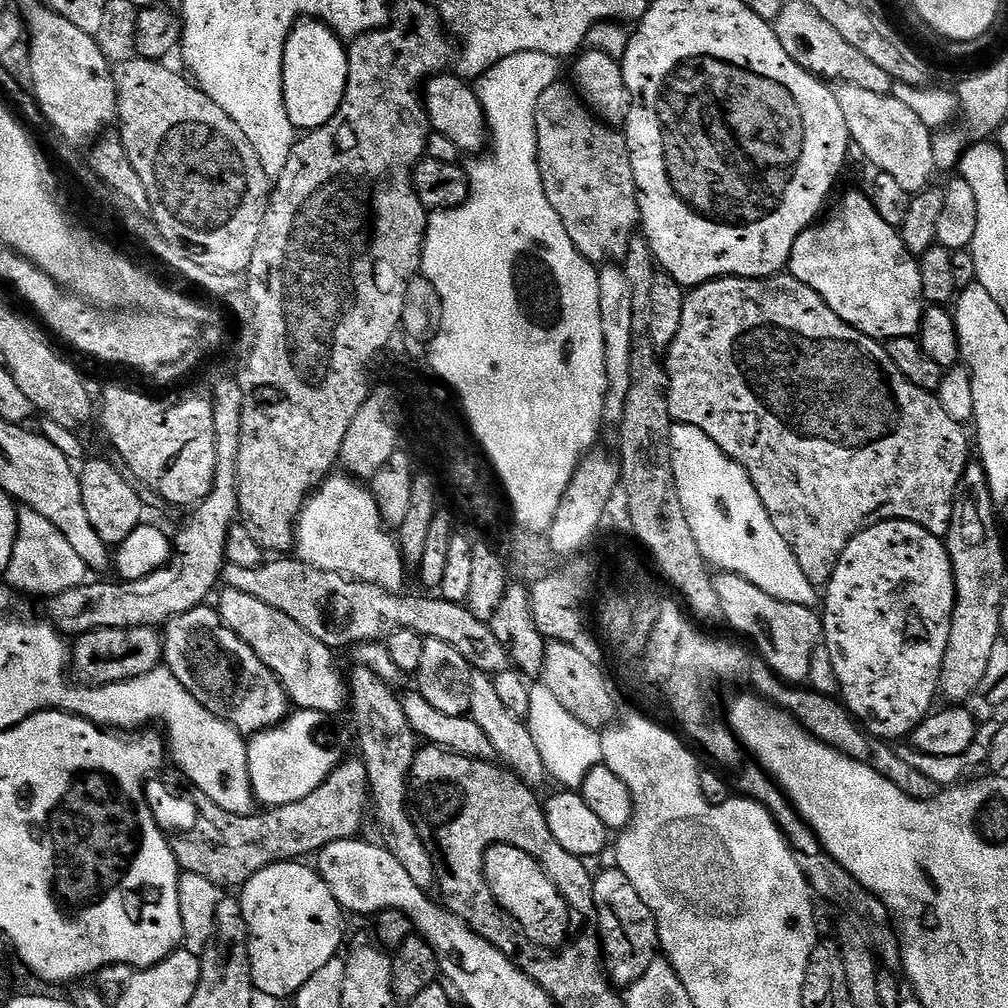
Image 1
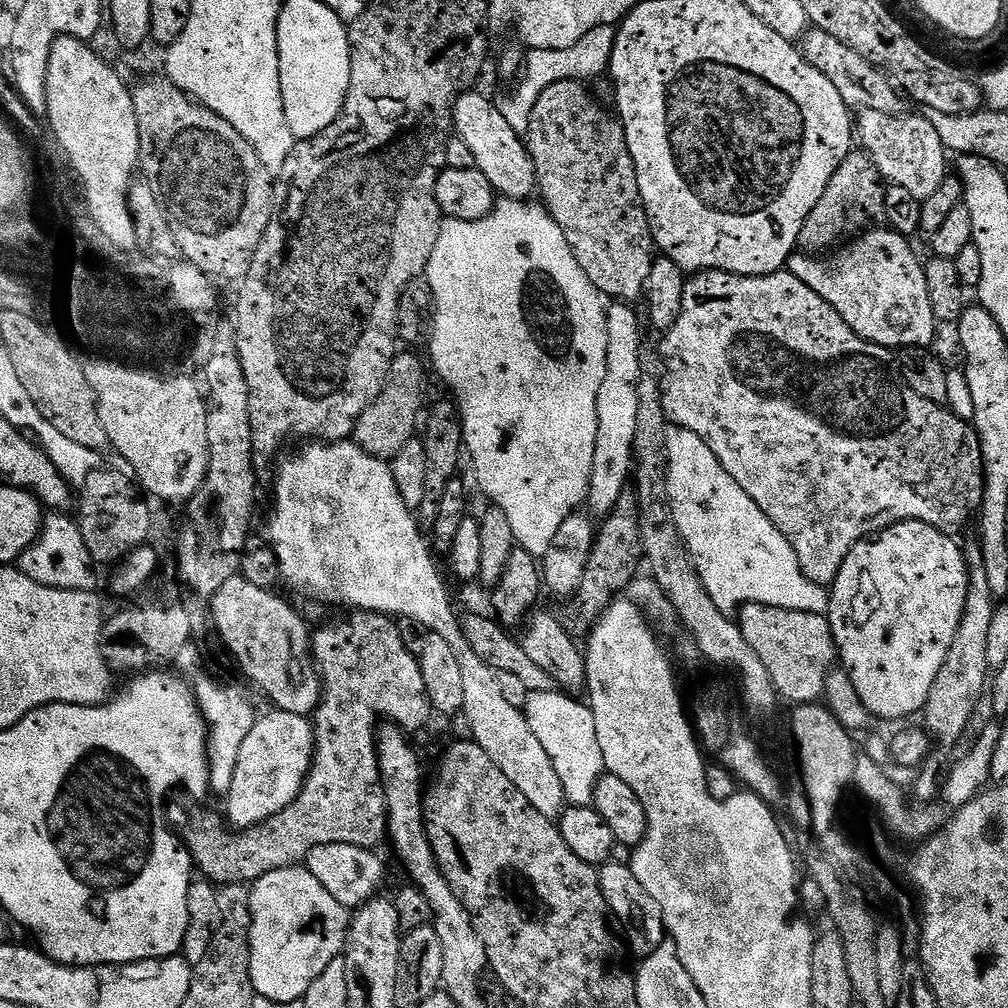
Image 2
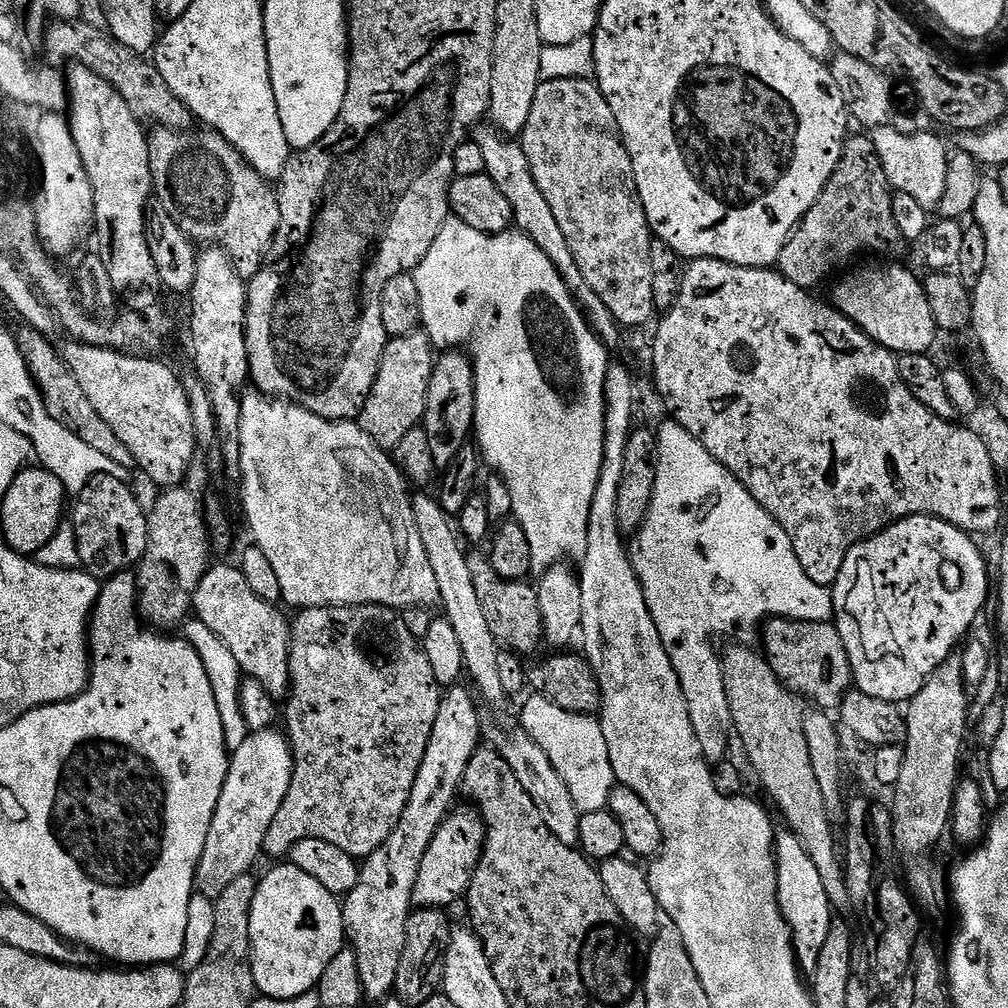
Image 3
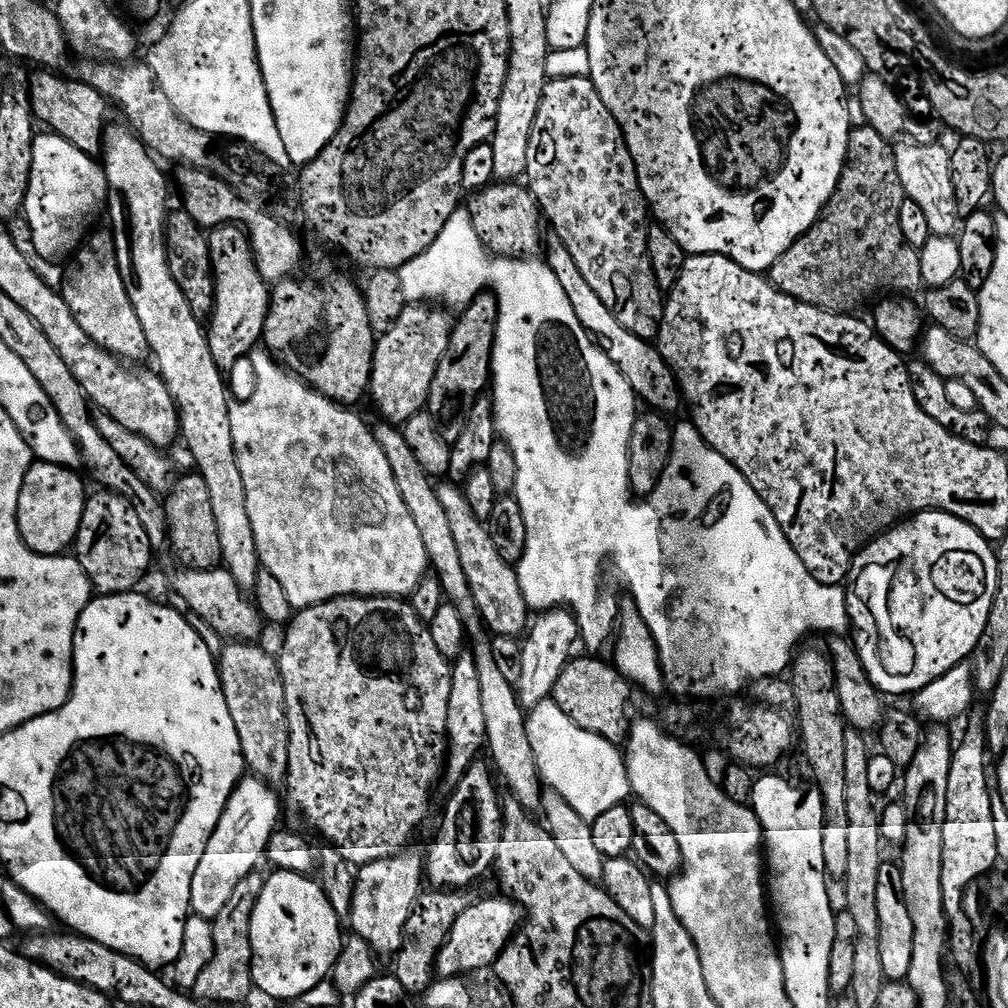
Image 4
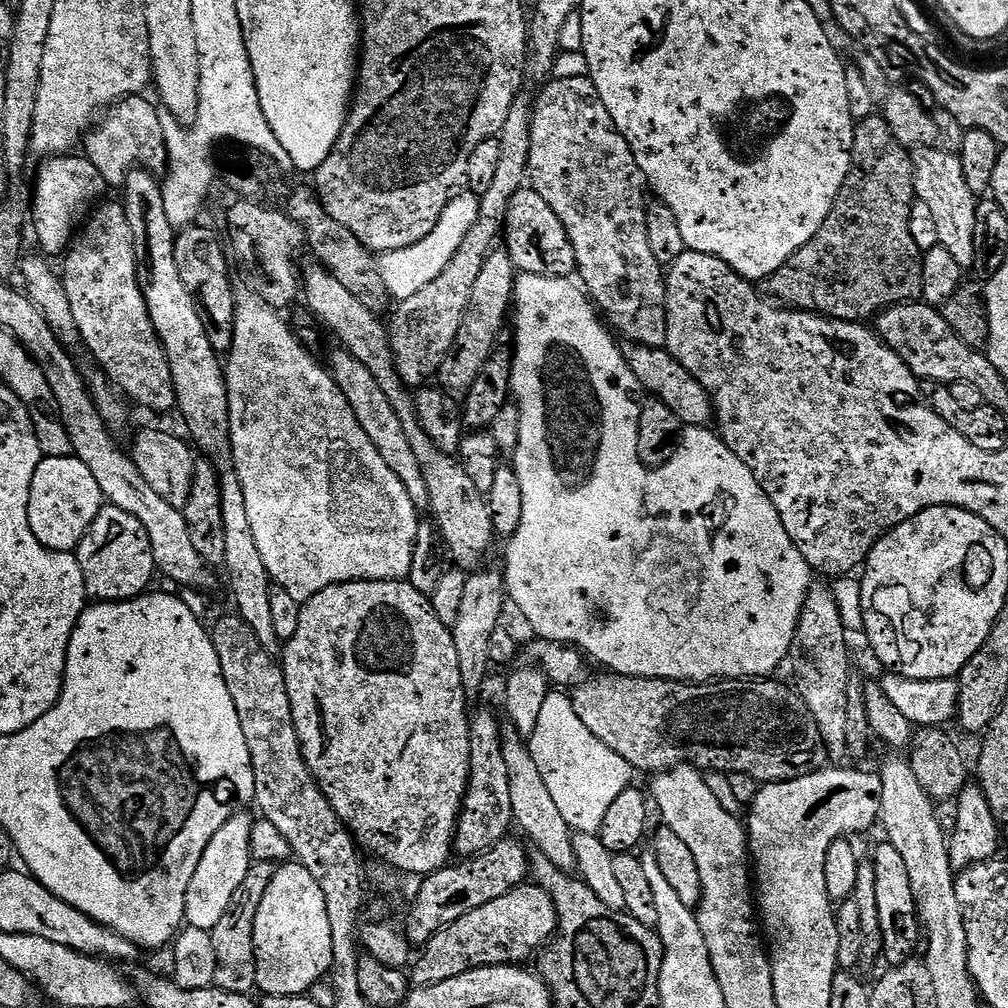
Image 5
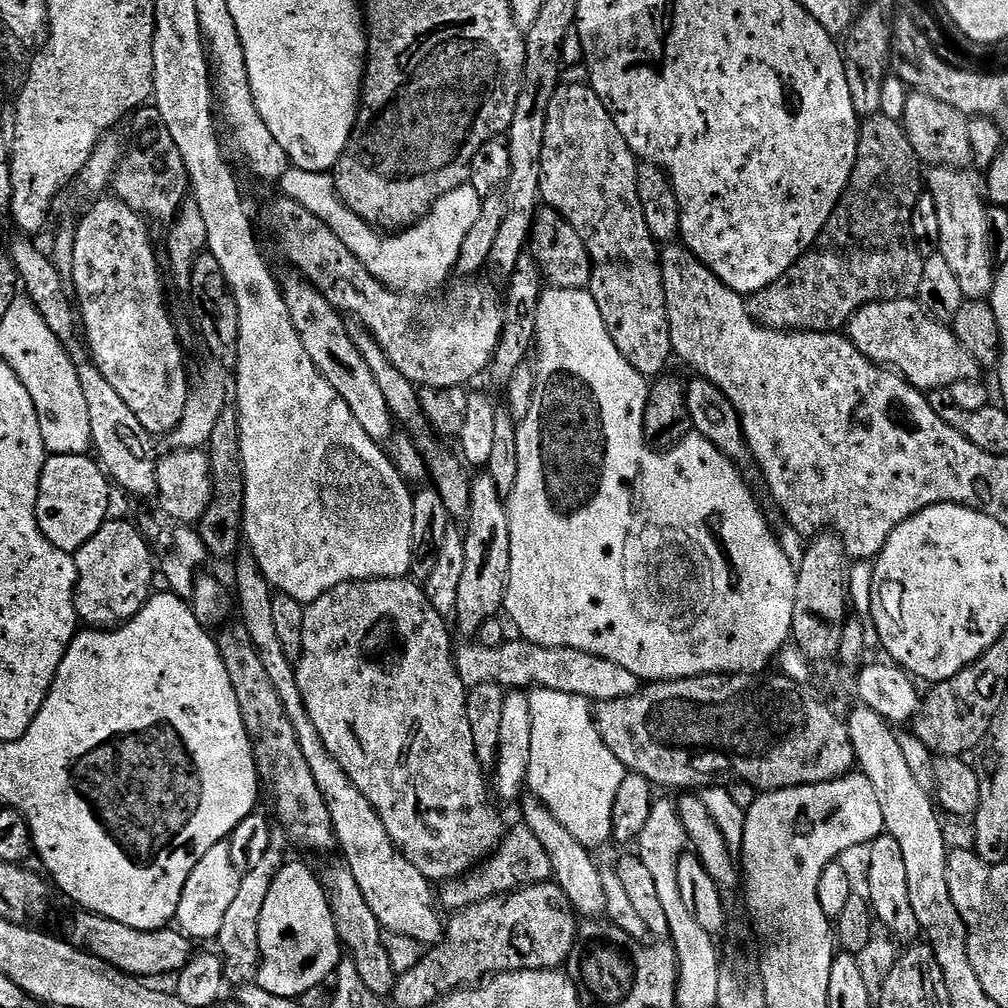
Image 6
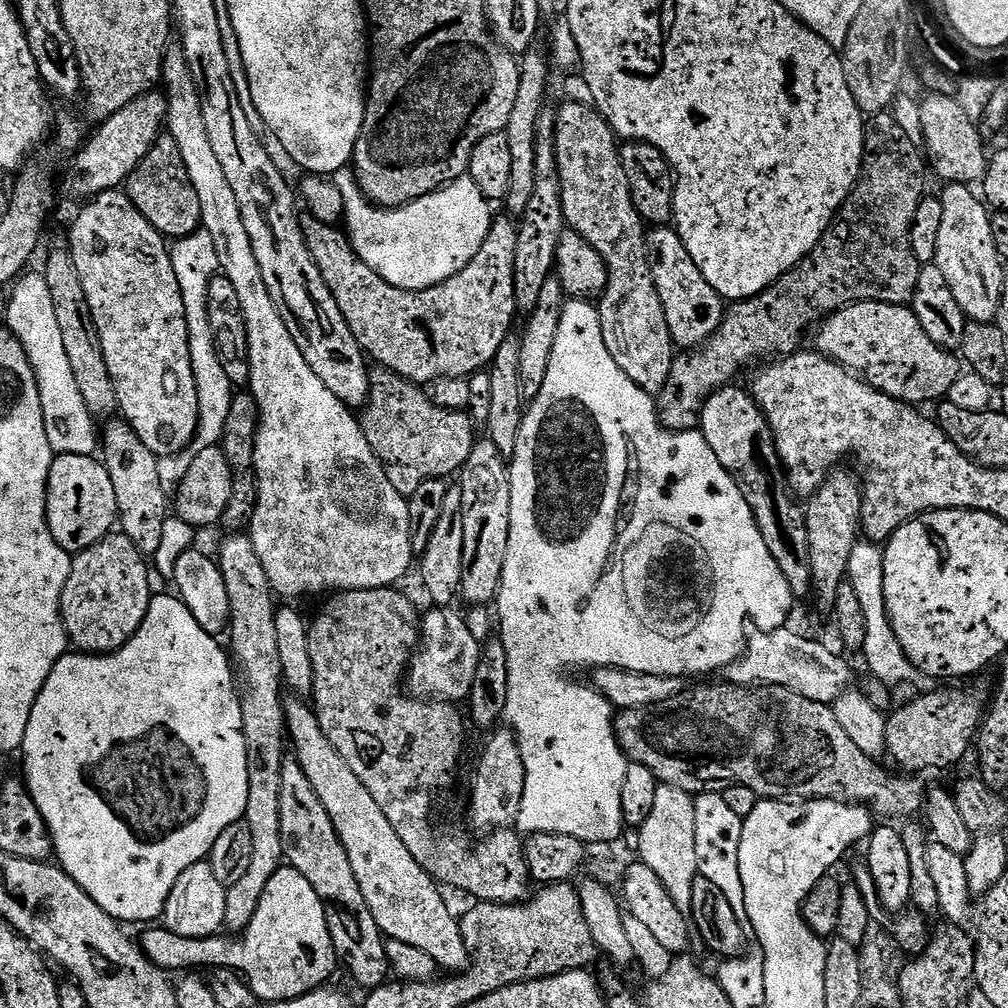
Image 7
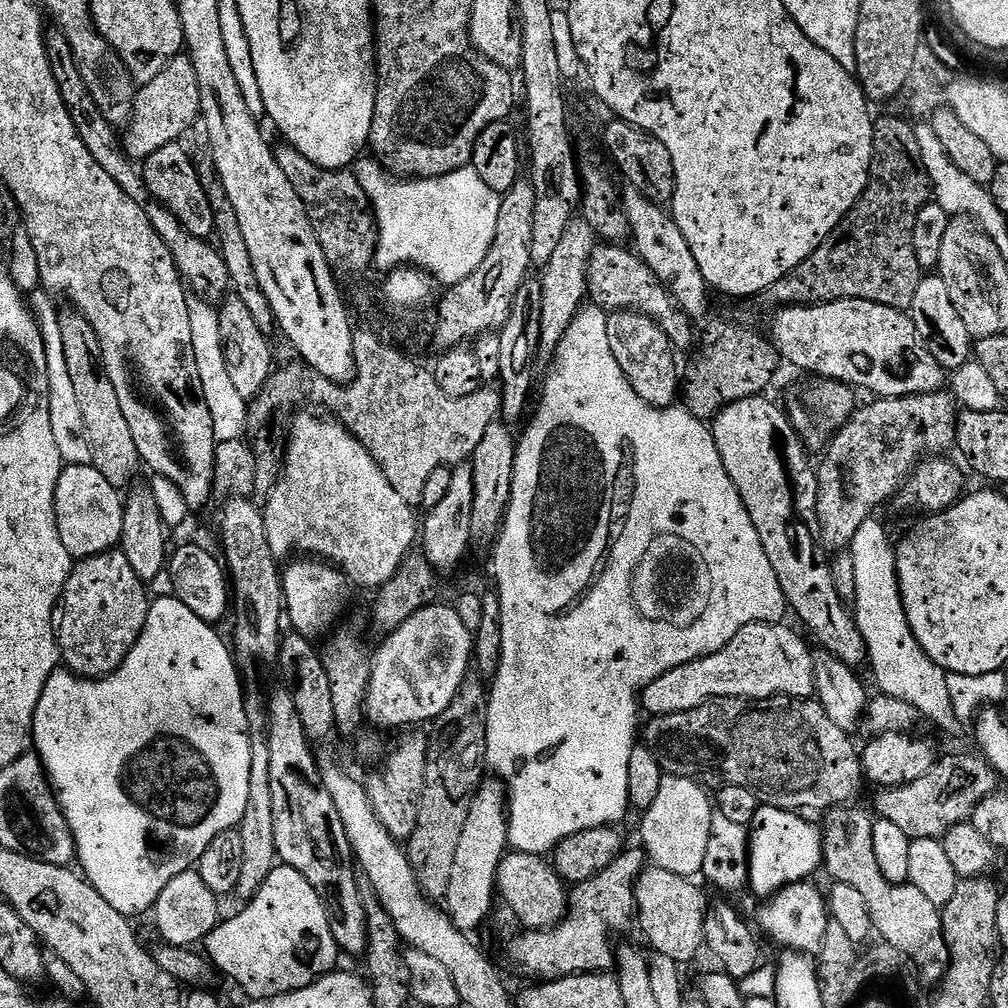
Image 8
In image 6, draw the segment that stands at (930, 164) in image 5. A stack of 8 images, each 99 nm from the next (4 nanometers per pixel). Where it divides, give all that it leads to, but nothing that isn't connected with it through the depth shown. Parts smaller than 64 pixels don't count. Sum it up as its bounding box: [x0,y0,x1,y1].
[926,167,994,300]

